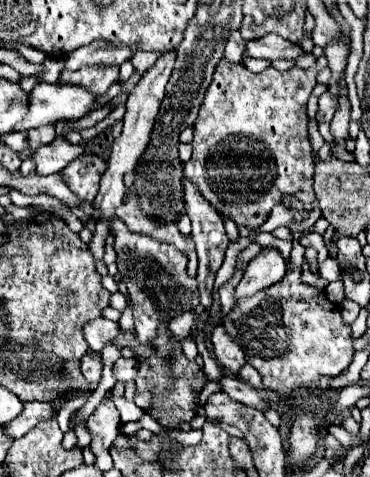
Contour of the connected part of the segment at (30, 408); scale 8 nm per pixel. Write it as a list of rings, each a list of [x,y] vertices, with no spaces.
[[[40,401],[24,403],[24,411],[20,411],[20,415],[16,419],[12,419],[12,423],[6,423],[4,431],[12,439],[20,439],[32,427],[36,427],[40,421],[50,419],[50,417],[54,417],[54,409],[50,403],[40,403]]]

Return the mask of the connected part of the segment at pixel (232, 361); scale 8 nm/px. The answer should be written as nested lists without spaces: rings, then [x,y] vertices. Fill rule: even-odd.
[[[222,325],[212,331],[212,345],[214,345],[216,359],[224,369],[238,373],[238,369],[246,363],[242,349],[230,339],[230,335],[224,331]]]

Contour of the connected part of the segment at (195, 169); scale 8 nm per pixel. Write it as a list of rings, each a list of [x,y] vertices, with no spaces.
[[[324,55],[318,57],[316,65],[310,69],[294,67],[288,71],[276,71],[274,67],[268,67],[262,73],[252,73],[242,63],[234,65],[224,59],[218,63],[194,123],[194,153],[192,159],[184,165],[184,177],[200,187],[200,195],[204,195],[204,199],[208,199],[208,203],[212,203],[212,207],[222,217],[232,219],[238,227],[258,229],[284,195],[294,195],[302,203],[314,201],[314,149],[308,139],[306,101],[308,95],[312,95],[316,77],[324,67]]]

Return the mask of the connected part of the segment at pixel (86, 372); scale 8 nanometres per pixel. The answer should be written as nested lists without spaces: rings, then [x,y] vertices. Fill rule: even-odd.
[[[100,353],[98,355],[84,355],[84,359],[80,361],[80,369],[82,369],[82,375],[84,379],[88,379],[88,383],[94,383],[100,379],[100,371],[102,371],[102,357]]]

